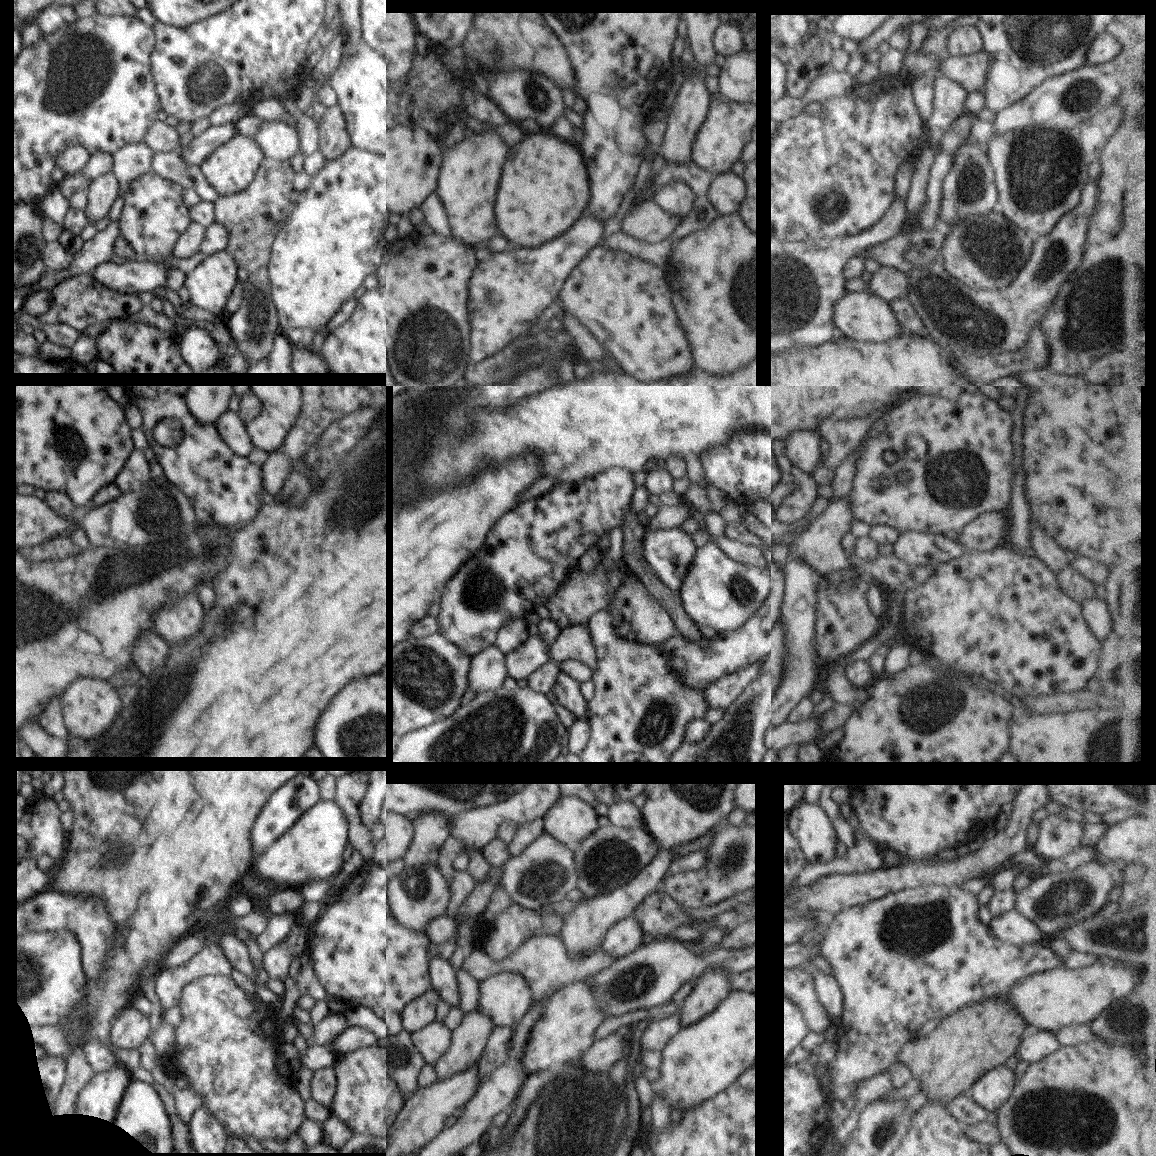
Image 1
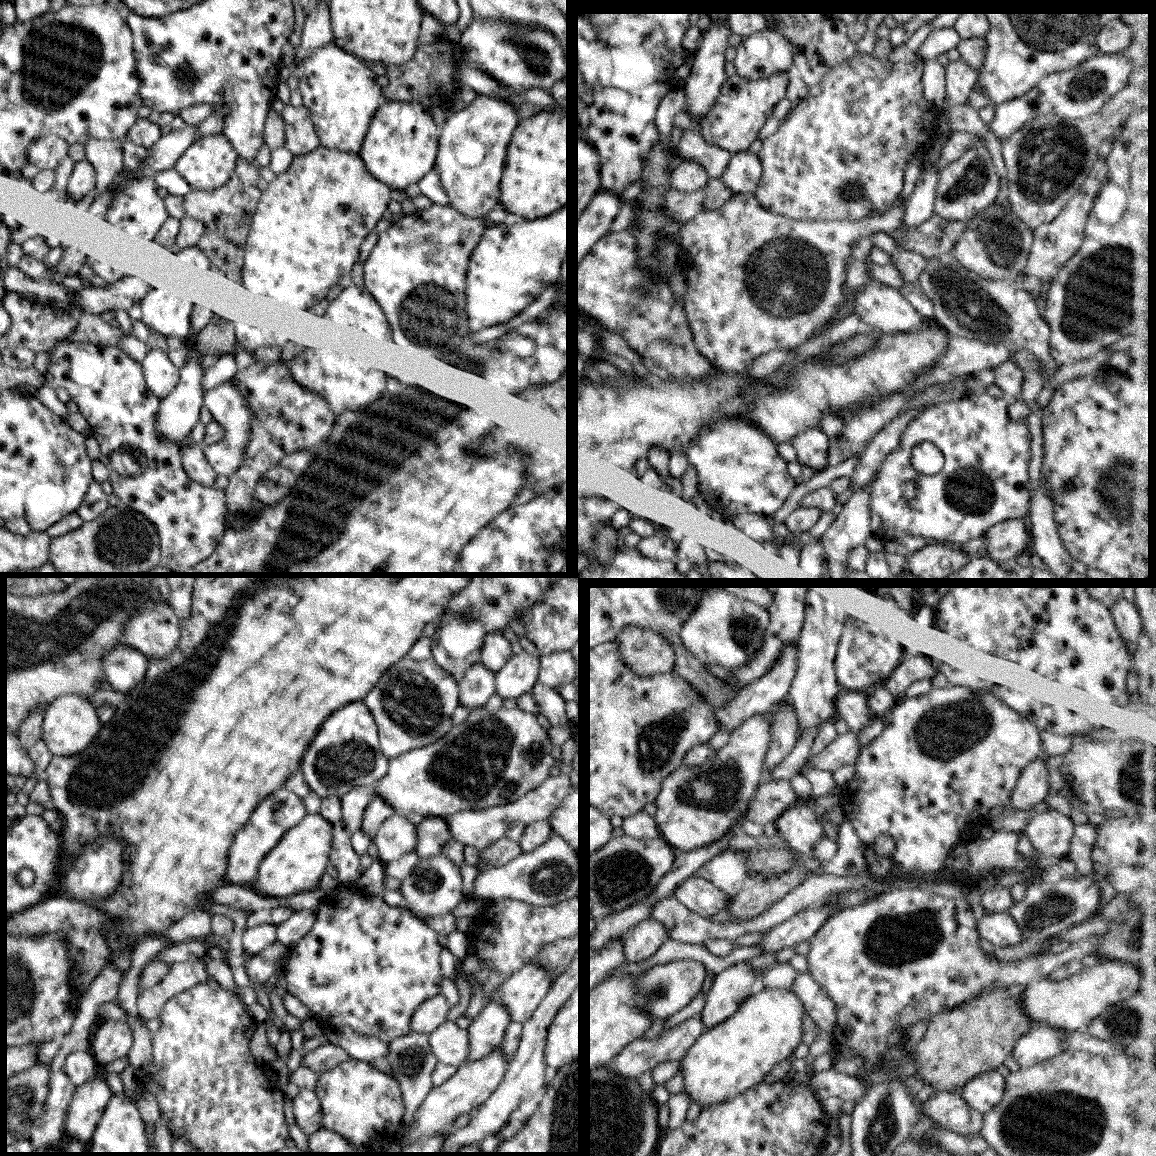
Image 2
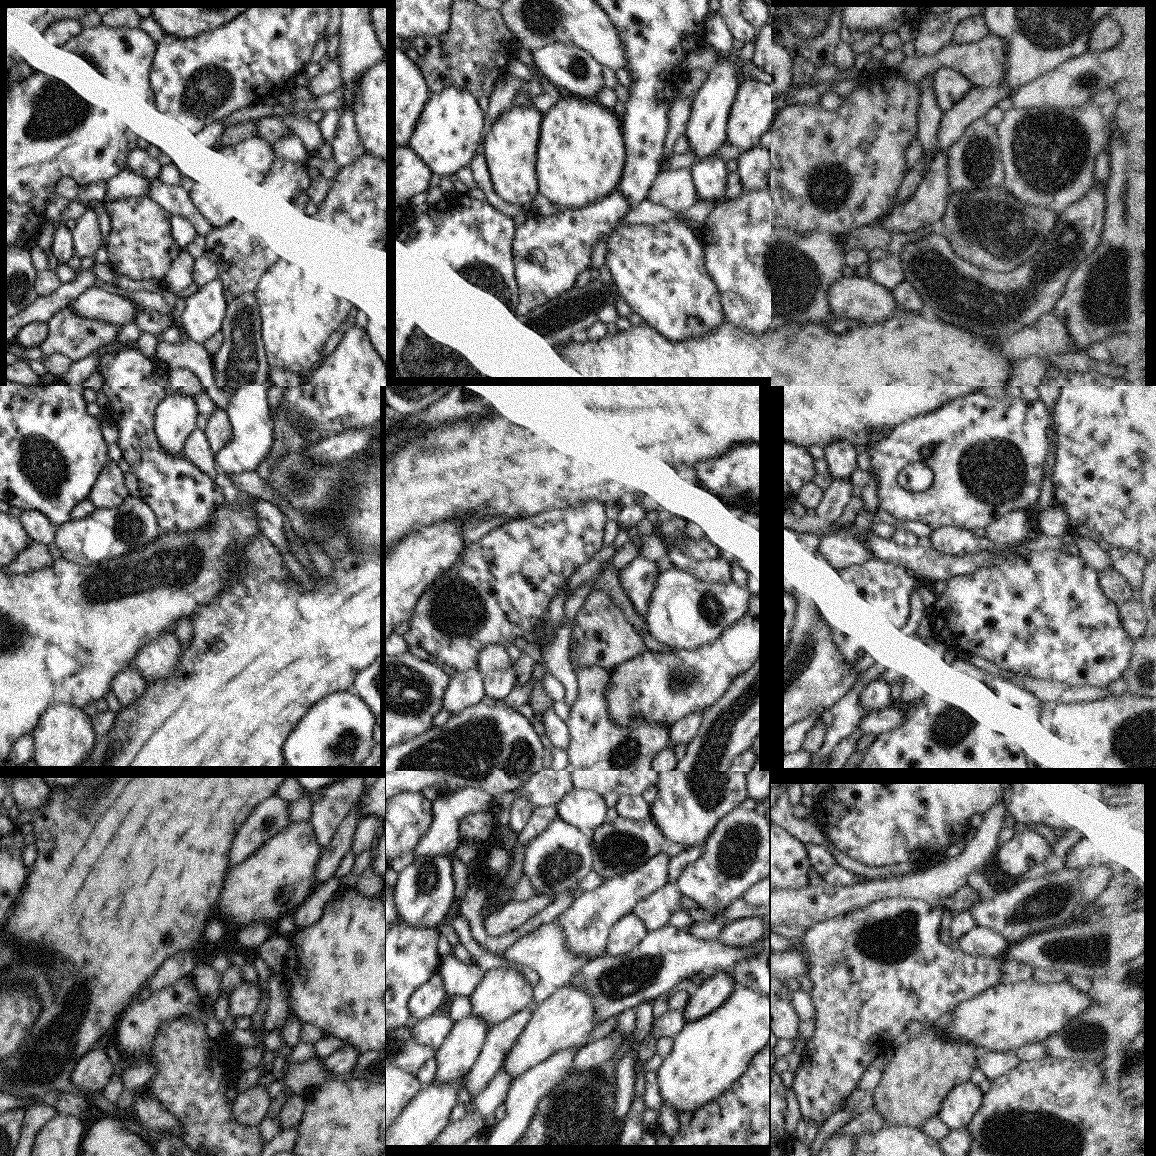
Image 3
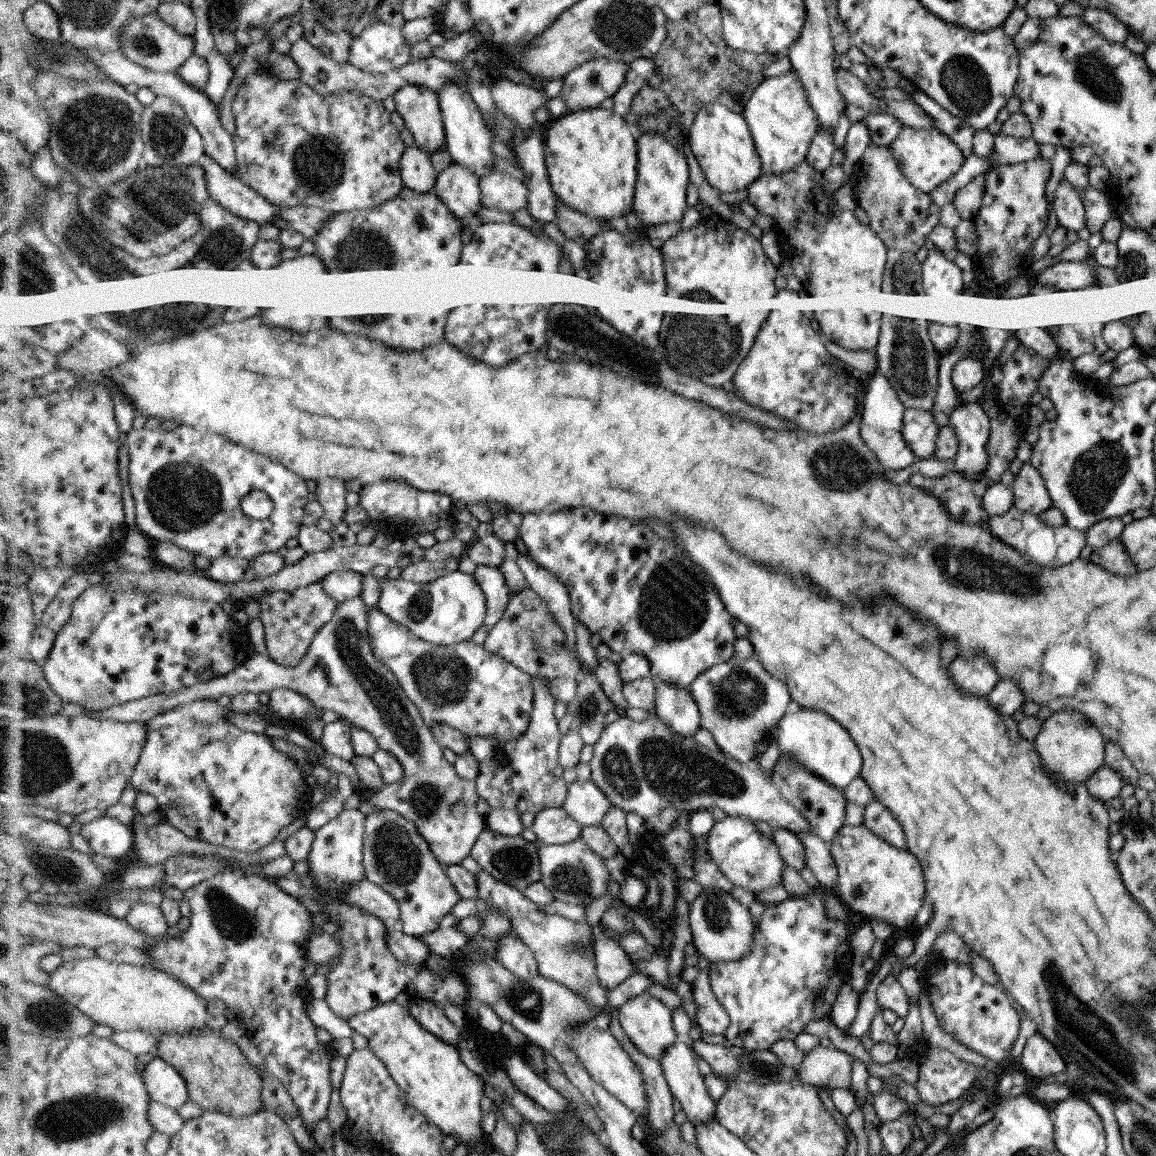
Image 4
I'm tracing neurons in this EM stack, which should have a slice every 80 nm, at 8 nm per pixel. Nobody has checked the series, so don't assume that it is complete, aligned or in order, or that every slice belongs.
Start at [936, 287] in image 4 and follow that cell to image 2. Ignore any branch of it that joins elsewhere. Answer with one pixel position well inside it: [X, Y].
[167, 308]

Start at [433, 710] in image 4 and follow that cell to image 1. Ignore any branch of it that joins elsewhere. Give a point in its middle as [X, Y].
[697, 664]

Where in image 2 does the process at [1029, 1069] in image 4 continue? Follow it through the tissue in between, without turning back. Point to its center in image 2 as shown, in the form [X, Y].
[112, 1041]

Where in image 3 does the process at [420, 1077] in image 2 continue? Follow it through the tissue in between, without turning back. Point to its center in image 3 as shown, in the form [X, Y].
[396, 1047]

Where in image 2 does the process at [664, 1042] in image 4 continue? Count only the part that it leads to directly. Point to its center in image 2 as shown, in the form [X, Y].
[522, 993]

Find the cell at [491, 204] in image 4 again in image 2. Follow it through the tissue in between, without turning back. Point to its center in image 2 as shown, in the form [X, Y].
[681, 206]

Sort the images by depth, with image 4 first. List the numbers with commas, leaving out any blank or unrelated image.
4, 3, 1, 2

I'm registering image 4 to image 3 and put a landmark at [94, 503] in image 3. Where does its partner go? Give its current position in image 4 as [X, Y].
[1049, 510]

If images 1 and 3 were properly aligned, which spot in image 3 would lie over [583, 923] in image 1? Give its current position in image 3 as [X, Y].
[587, 911]

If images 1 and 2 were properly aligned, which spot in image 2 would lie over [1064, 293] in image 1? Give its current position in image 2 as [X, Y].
[1075, 277]

